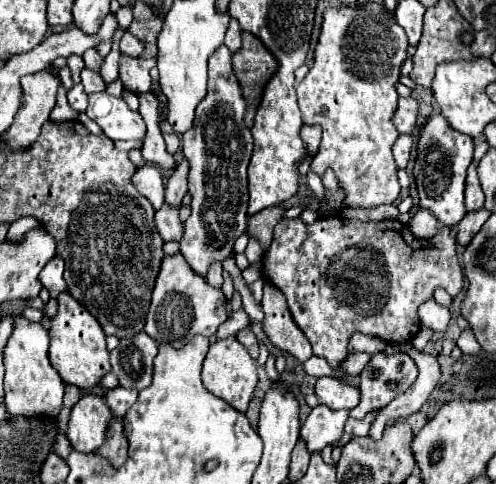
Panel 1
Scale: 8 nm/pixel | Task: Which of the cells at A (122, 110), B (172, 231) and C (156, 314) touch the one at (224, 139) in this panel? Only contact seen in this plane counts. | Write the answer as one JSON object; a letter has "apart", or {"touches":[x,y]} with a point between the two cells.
{"A":"apart","B":{"touches":[183,231]},"C":{"touches":[190,267]}}

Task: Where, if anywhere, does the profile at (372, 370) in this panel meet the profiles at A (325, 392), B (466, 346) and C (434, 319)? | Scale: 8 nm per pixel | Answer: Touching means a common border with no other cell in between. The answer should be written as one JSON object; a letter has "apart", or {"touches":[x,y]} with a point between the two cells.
{"A":{"touches":[359,400]},"B":"apart","C":"apart"}

